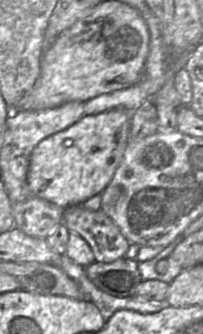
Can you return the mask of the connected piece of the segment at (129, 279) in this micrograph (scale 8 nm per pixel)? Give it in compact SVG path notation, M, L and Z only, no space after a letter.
M126 257L109 263L94 261L85 271L99 289L119 298L133 297L142 281L137 260Z

